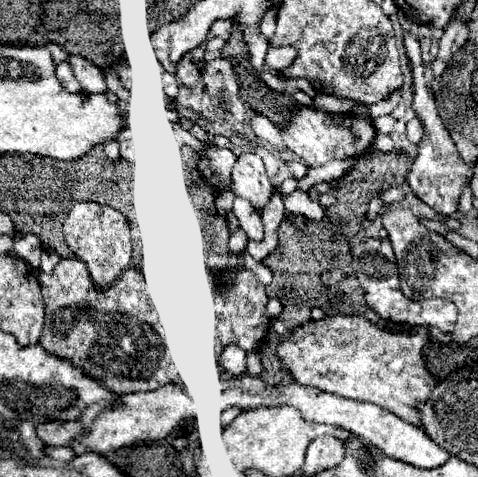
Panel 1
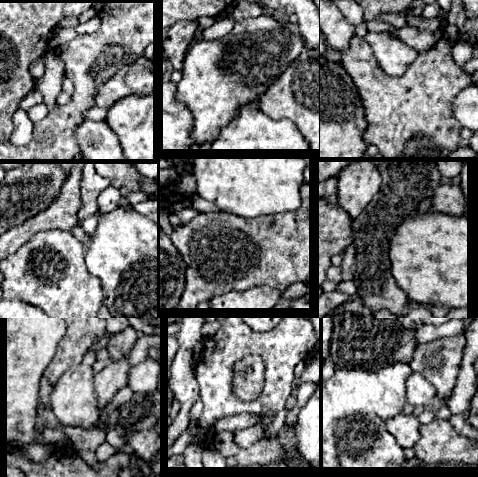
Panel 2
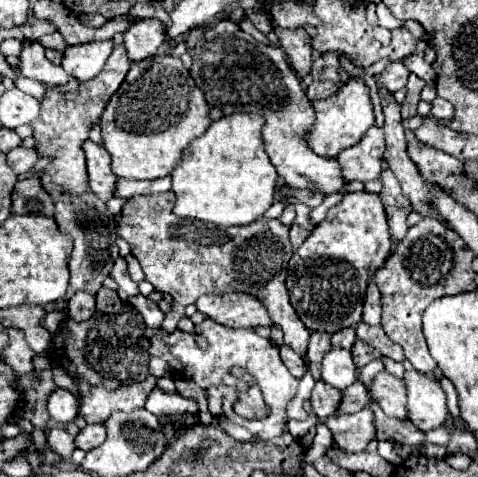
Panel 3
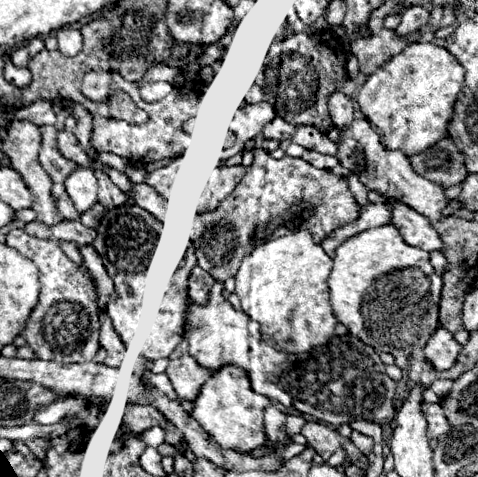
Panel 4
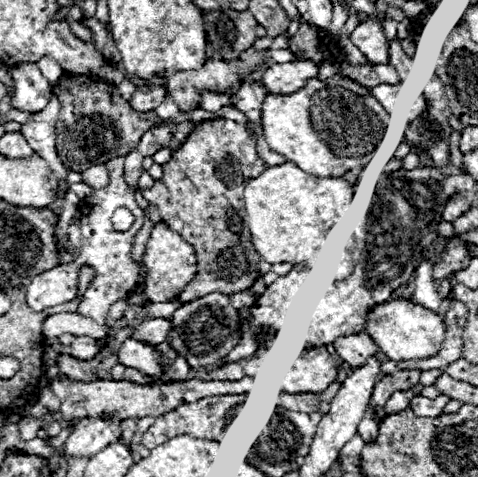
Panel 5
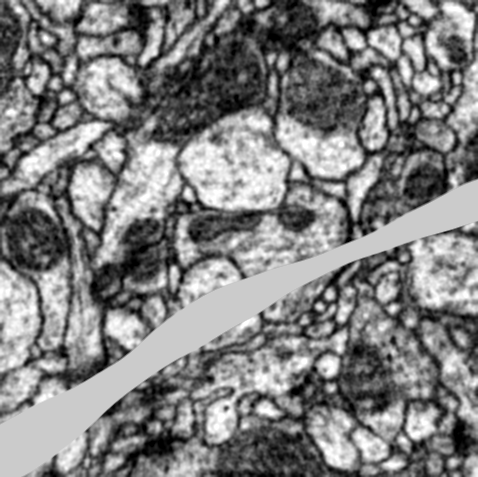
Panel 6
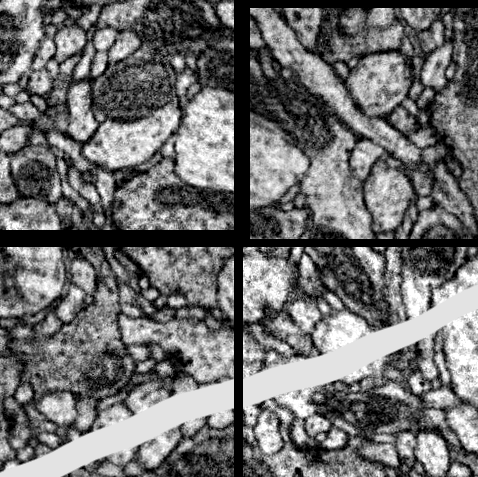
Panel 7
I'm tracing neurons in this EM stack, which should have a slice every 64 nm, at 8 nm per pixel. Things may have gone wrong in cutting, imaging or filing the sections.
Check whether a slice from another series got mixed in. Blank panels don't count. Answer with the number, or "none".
1

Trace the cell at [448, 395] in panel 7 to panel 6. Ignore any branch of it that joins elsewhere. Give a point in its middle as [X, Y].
[54, 366]

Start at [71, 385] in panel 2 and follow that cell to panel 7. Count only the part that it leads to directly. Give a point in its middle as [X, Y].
[477, 436]

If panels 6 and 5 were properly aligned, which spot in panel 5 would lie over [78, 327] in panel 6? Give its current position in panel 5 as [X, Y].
[163, 406]

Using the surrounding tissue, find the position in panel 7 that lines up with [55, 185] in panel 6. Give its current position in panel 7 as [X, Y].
[413, 197]

